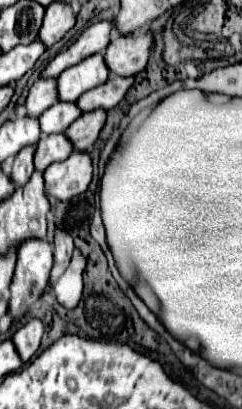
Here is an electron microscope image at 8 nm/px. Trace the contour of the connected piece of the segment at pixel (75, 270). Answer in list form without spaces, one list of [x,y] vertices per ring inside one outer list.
[[[74,252],[72,262],[68,270],[60,276],[60,280],[54,284],[54,292],[58,298],[58,304],[72,310],[82,298],[82,272],[86,268],[86,260],[80,256],[80,252]]]

